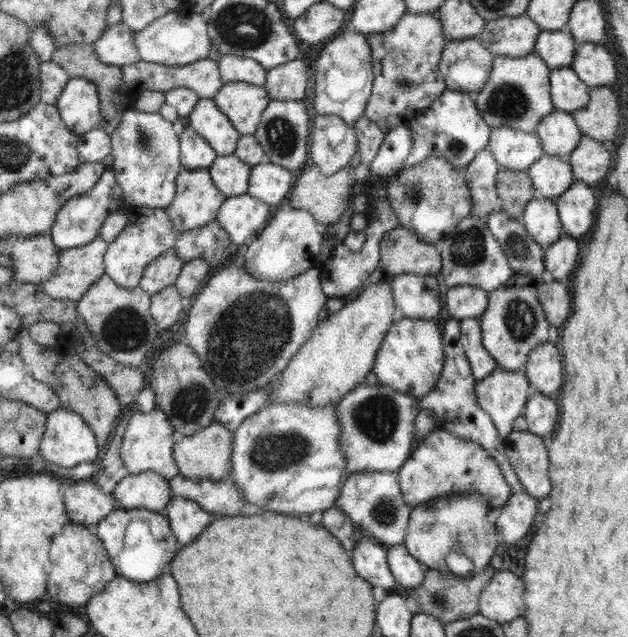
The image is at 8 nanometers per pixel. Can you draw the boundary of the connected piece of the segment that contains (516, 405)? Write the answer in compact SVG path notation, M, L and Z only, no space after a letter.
M500 366L475 385L477 403L491 417L503 439L513 431L515 419L524 413L531 392L525 373L507 371Z

